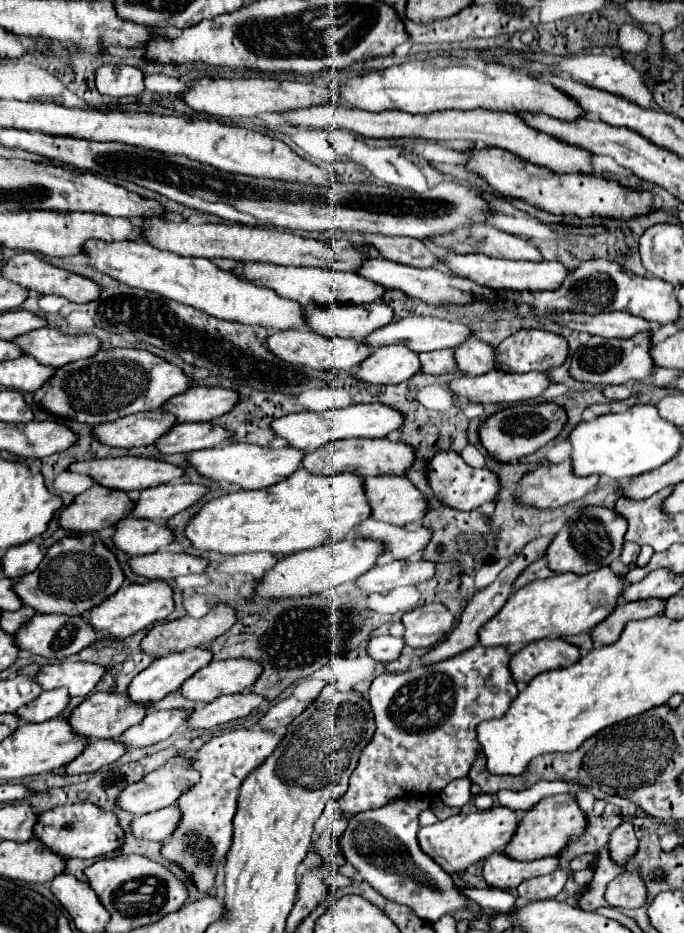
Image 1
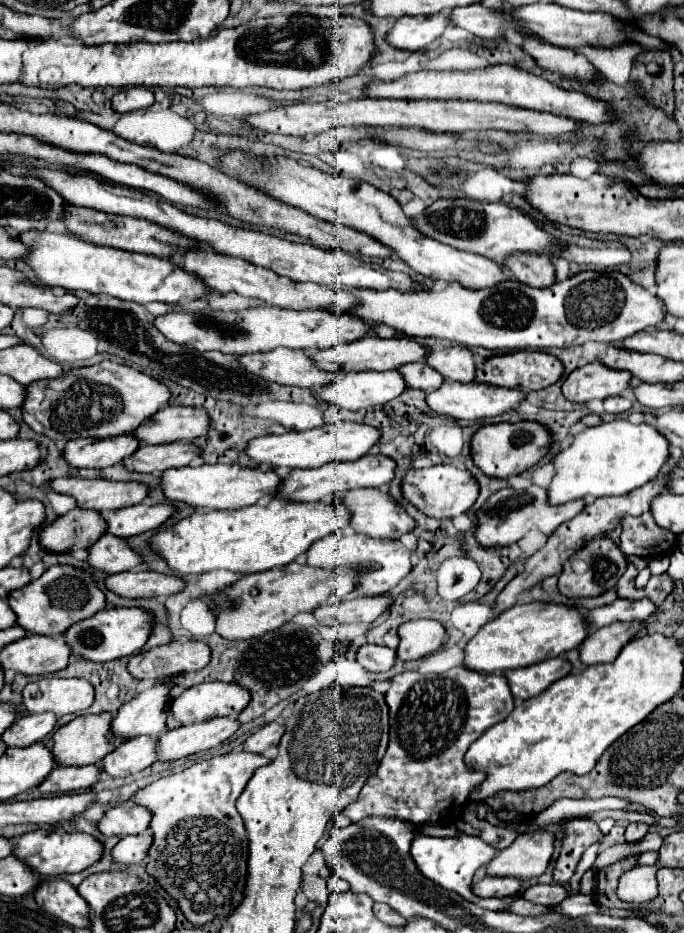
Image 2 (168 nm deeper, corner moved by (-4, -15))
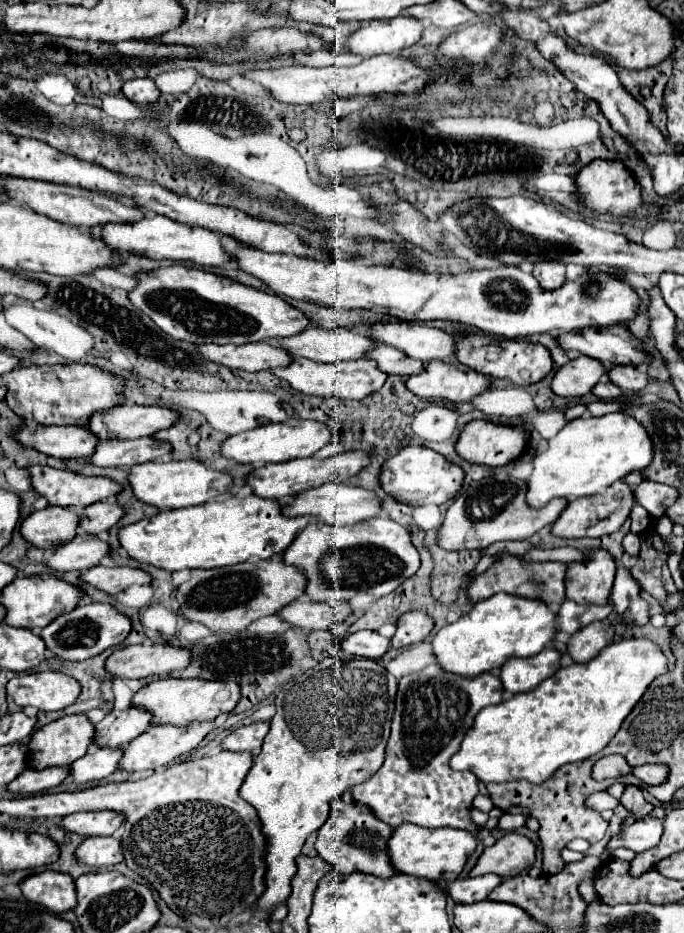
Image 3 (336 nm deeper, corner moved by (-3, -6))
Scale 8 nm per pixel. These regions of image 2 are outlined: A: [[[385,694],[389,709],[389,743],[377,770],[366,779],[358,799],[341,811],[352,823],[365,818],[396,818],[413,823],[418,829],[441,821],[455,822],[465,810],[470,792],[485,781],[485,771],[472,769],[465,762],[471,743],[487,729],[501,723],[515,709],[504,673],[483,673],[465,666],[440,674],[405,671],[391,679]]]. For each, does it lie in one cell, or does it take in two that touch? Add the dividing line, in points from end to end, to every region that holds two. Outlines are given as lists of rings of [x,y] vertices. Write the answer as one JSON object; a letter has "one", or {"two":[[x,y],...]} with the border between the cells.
{"A":"one"}

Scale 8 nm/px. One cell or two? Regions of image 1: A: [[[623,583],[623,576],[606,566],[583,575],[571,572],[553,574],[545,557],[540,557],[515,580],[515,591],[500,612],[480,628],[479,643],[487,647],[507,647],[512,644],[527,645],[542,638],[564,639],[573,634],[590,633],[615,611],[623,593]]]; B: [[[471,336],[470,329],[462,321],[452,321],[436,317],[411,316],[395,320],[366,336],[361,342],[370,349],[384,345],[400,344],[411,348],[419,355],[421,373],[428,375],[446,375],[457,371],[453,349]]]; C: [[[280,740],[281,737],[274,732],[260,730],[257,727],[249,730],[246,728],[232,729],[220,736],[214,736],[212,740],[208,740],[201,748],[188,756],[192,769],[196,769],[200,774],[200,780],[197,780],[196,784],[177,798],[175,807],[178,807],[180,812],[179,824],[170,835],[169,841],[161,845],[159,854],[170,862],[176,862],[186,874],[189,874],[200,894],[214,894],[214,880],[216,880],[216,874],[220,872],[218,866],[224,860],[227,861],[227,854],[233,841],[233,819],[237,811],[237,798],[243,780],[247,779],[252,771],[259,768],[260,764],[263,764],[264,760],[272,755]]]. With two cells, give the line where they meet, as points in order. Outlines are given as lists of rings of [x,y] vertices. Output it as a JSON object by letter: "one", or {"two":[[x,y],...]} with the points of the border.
{"A":{"two":[[553,574],[543,579],[530,581],[515,589]]},"B":{"two":[[452,349],[433,349],[418,354]]},"C":"one"}

